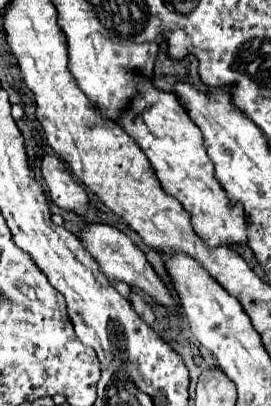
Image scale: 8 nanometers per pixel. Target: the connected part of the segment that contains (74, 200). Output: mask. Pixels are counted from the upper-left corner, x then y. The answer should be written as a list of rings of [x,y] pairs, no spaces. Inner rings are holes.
[[[45,154],[41,160],[41,176],[49,188],[49,198],[63,210],[73,210],[83,214],[87,210],[85,190],[71,178],[65,164],[53,156]]]

